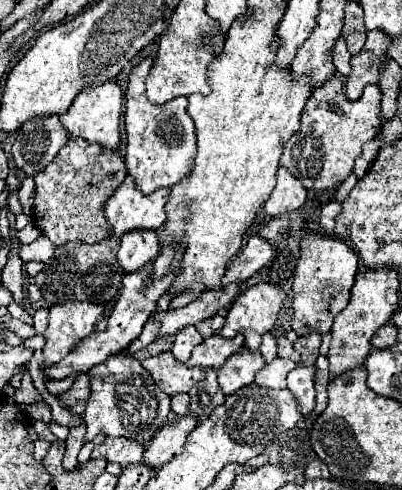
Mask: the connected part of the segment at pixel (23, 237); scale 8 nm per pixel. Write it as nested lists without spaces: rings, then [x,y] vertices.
[[[31,220],[23,230],[19,230],[19,240],[21,240],[21,244],[31,244],[39,234],[41,234],[41,232],[37,230],[37,226],[35,226],[33,220]]]

